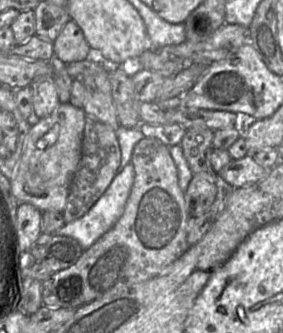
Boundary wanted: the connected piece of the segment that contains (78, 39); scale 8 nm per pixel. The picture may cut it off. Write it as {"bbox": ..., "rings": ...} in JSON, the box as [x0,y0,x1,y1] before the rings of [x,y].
{"bbox":[53,19,90,65],"rings":[[[71,19],[53,42],[54,60],[59,65],[80,63],[88,57],[90,50],[81,28]]]}

